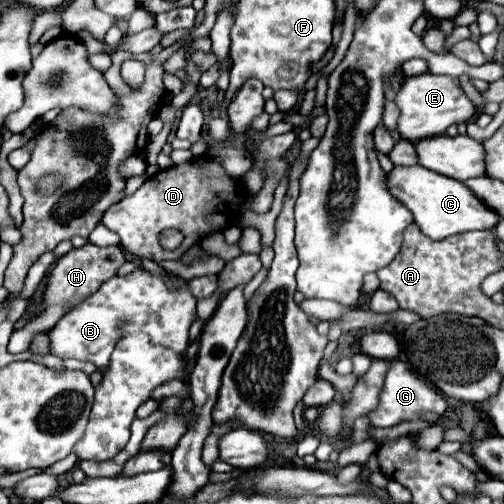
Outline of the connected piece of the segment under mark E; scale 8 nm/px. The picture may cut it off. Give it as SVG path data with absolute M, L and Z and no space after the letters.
M432 73L406 77L400 91L396 93L396 105L400 109L398 133L402 135L402 139L408 139L412 143L424 137L444 135L452 123L466 123L476 113L472 101L464 95L456 79Z

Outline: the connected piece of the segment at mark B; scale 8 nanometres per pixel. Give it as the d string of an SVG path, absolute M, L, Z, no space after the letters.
M138 267L130 275L112 277L84 303L66 313L56 327L48 331L50 353L60 359L74 357L80 361L92 361L98 369L106 369L118 339L132 331L146 333L156 339L156 343L182 353L188 347L188 329L194 317L196 297L190 293L186 281L182 287L172 289L166 285L164 275L152 275Z

